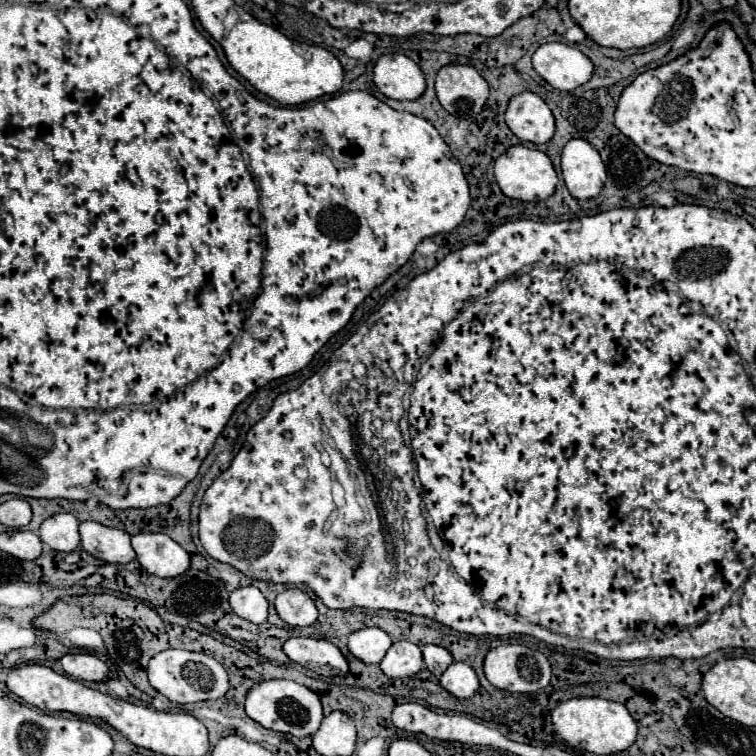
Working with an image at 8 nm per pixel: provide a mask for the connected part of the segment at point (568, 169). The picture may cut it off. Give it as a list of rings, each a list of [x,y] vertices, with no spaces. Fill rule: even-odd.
[[[571,139],[561,153],[561,173],[569,193],[587,201],[599,195],[607,171],[595,147],[585,139]]]

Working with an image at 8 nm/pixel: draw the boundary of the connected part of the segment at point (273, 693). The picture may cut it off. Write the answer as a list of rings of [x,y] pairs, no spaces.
[[[285,679],[263,681],[263,683],[255,685],[247,695],[245,711],[253,721],[263,725],[265,729],[289,733],[295,737],[313,735],[323,721],[323,707],[321,707],[319,695],[315,691],[311,691],[309,687],[303,687],[295,681],[285,681]]]

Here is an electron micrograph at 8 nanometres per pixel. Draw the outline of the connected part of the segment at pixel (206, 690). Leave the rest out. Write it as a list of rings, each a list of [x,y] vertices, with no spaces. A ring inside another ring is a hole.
[[[167,649],[155,655],[147,667],[149,683],[163,693],[173,703],[197,703],[197,701],[215,701],[229,691],[229,675],[225,667],[205,653],[191,653],[179,649]]]

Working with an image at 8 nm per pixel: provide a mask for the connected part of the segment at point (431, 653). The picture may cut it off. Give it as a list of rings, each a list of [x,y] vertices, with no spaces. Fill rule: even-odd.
[[[423,645],[421,651],[423,651],[423,661],[425,661],[427,669],[437,677],[453,663],[451,653],[439,645]]]

